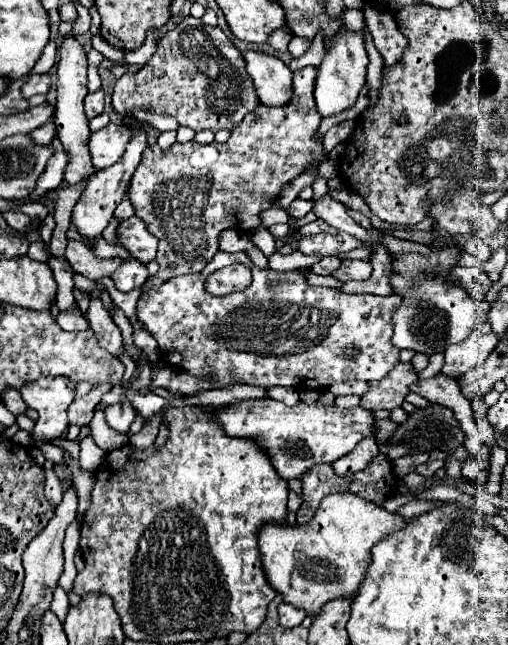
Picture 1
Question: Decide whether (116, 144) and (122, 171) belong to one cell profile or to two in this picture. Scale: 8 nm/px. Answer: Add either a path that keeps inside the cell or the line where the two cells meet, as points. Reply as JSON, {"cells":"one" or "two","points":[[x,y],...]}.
{"cells":"two","points":[[96,171],[114,166],[122,159],[132,133]]}

